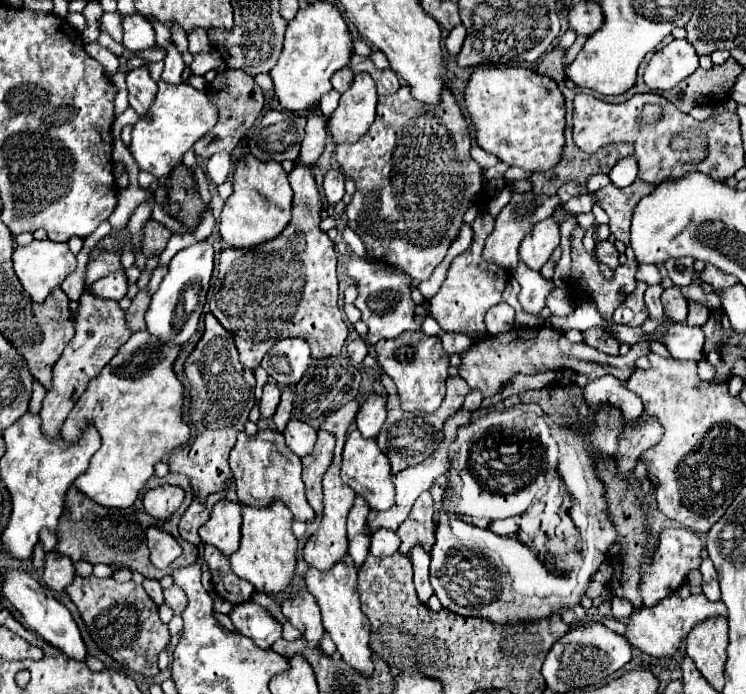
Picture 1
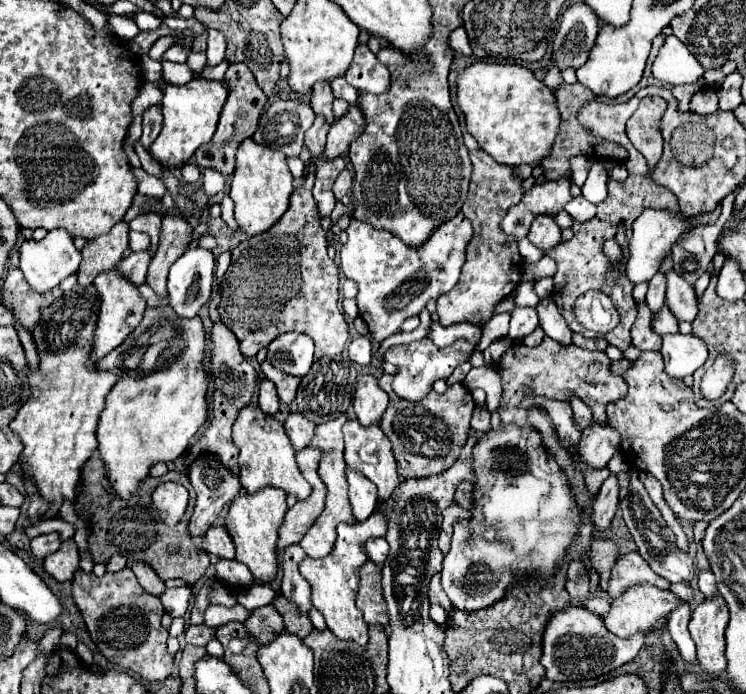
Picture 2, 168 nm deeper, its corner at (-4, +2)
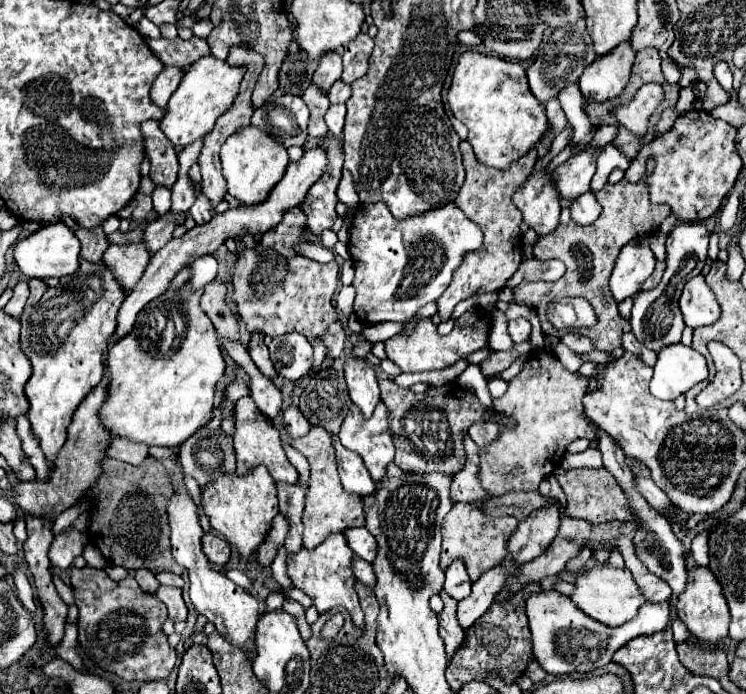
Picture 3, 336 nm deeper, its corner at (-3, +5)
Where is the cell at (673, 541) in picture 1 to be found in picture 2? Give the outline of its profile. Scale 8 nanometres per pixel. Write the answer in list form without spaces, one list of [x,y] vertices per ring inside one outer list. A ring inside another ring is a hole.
[[[628,552],[622,554],[616,564],[612,566],[612,572],[616,572],[614,576],[610,574],[610,582],[608,582],[608,594],[610,598],[616,598],[618,594],[622,594],[622,590],[630,588],[632,584],[640,584],[640,582],[650,582],[662,590],[670,588],[670,582],[666,582],[664,578],[656,576],[652,572],[652,568],[640,558],[638,552]]]

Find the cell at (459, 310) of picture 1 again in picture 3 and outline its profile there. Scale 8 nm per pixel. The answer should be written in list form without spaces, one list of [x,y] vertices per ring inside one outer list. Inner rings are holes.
[[[461,141],[461,153],[463,153],[463,165],[465,165],[467,177],[465,177],[465,183],[463,183],[455,203],[459,209],[465,211],[465,215],[471,221],[475,221],[481,227],[483,245],[465,255],[465,261],[461,263],[461,267],[457,267],[457,273],[453,273],[453,281],[451,281],[449,289],[445,289],[445,293],[437,299],[441,321],[451,319],[453,309],[459,301],[481,295],[481,293],[501,291],[507,285],[507,281],[511,279],[511,275],[517,271],[517,267],[521,263],[523,243],[521,243],[521,231],[519,231],[521,211],[513,205],[513,195],[527,181],[533,165],[537,161],[537,151],[533,149],[525,157],[513,161],[509,169],[501,171],[501,169],[491,169],[491,167],[479,163],[469,141]]]

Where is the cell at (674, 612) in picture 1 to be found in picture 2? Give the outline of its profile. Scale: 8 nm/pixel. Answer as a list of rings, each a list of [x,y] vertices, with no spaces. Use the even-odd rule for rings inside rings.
[[[634,584],[630,588],[626,588],[618,598],[610,600],[610,612],[606,612],[606,616],[602,616],[606,628],[620,636],[620,638],[628,638],[634,636],[636,632],[658,632],[662,626],[666,626],[670,612],[680,604],[680,598],[674,596],[670,590],[660,590],[652,584]]]

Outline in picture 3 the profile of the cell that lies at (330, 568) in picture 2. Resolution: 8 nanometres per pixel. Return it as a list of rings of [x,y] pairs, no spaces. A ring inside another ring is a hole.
[[[331,533],[321,545],[317,545],[313,551],[301,549],[299,553],[295,553],[291,557],[287,557],[287,575],[291,577],[293,585],[297,589],[301,589],[303,593],[307,593],[313,601],[313,605],[317,607],[319,613],[327,613],[335,607],[345,607],[353,619],[353,625],[357,629],[365,629],[365,621],[363,621],[363,613],[361,613],[361,605],[359,605],[359,597],[355,591],[355,573],[353,573],[353,551],[345,539],[345,533]]]

